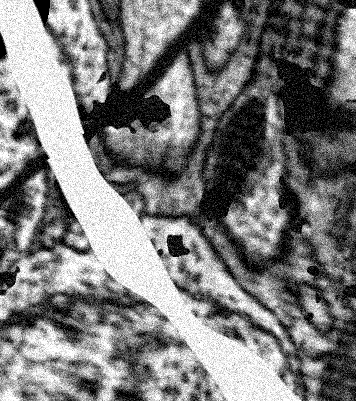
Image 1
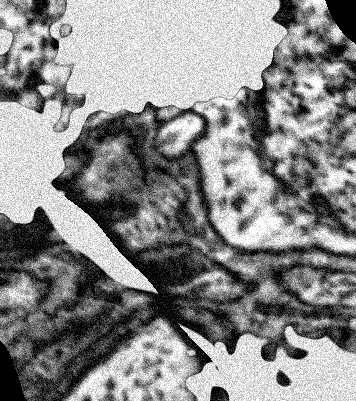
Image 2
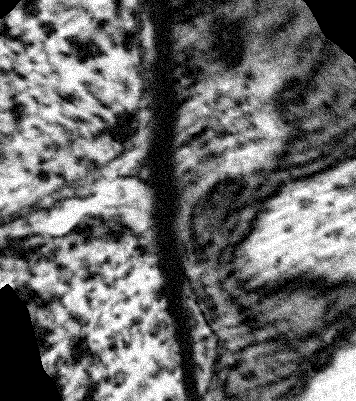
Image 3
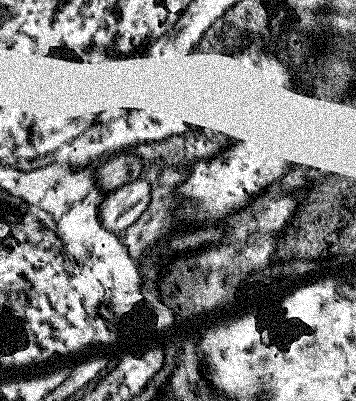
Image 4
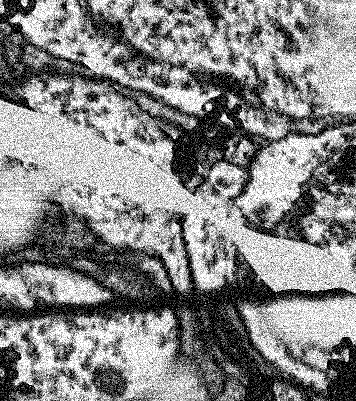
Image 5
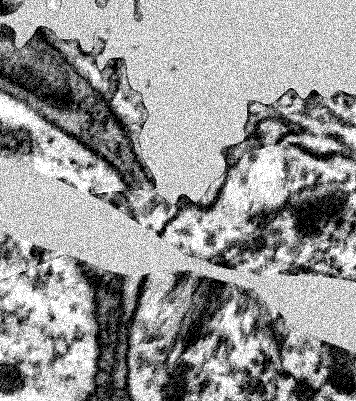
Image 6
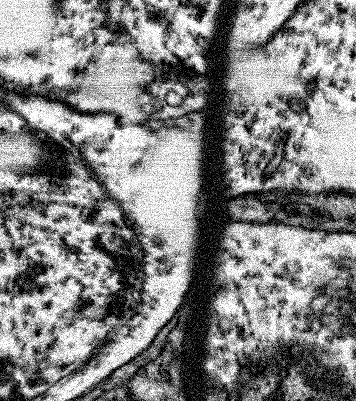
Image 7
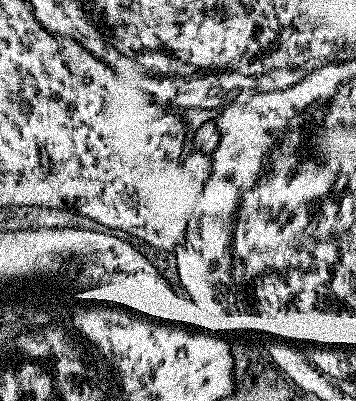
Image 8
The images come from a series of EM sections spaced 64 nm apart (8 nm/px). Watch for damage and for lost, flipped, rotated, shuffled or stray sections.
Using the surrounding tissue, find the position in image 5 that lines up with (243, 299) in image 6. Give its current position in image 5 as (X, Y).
(326, 233)

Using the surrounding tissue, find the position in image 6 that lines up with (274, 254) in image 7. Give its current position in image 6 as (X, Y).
(63, 157)

